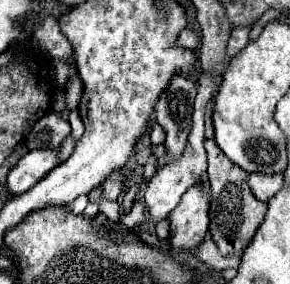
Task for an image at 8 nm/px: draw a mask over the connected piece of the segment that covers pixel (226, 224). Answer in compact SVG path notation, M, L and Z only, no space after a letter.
M216 79L216 91L210 99L210 103L206 105L206 153L208 153L208 181L212 187L212 201L210 201L210 235L216 243L216 247L220 249L222 255L236 255L240 257L244 253L244 249L248 247L248 243L252 241L254 233L258 231L258 227L262 225L264 217L266 217L266 203L260 203L250 185L248 185L248 173L242 171L238 165L230 163L230 159L226 159L226 155L222 153L222 149L216 145L214 141L214 127L212 127L212 107L218 95L222 79Z

